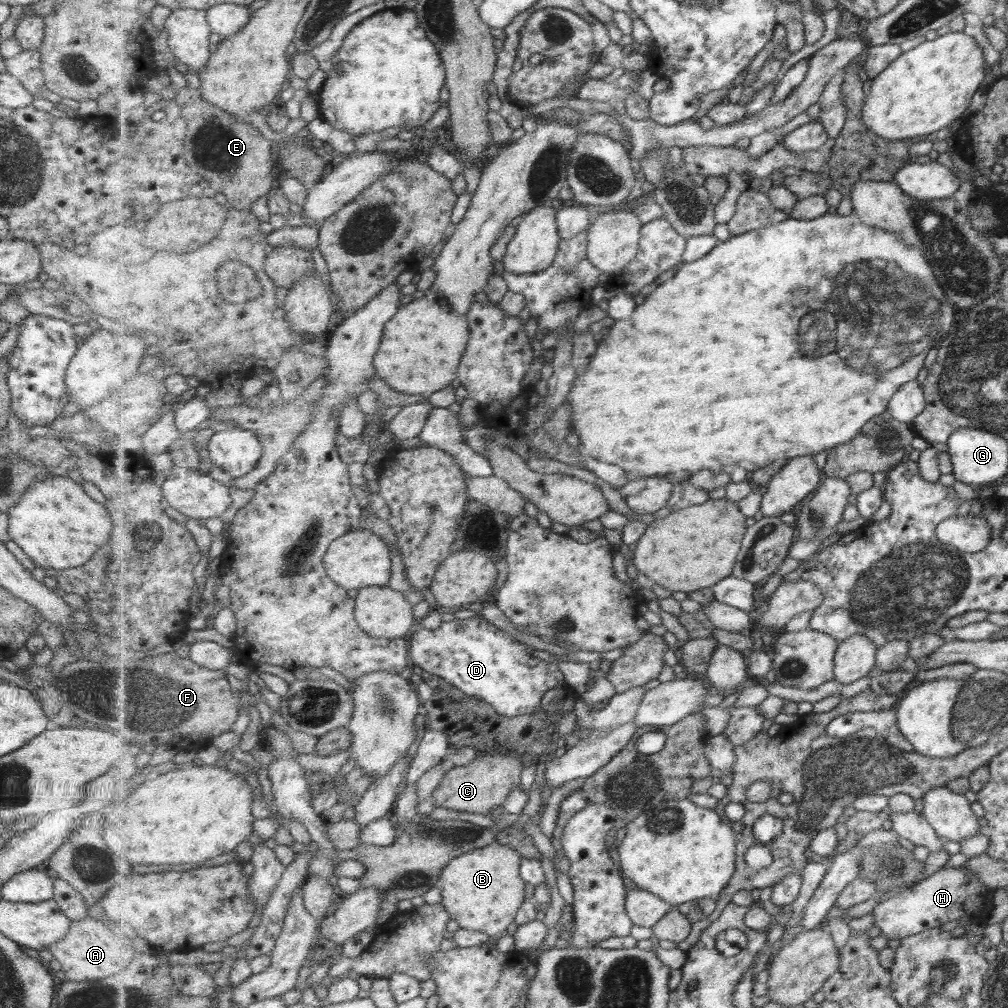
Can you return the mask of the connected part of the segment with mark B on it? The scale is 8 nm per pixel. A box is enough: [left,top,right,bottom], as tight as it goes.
[442,841,525,940]

